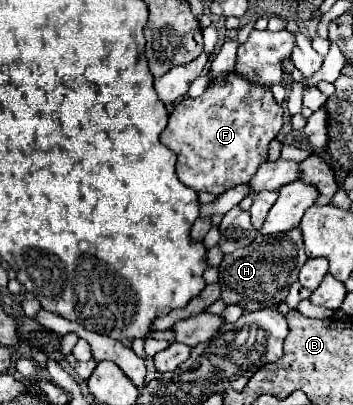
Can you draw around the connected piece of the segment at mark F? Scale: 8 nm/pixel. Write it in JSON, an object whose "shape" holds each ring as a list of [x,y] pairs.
{"shape":[[[230,72],[214,78],[202,96],[184,98],[172,110],[160,140],[176,152],[176,174],[182,184],[196,192],[220,196],[238,184],[250,182],[258,166],[268,160],[268,144],[282,128],[282,114],[270,90]]]}

